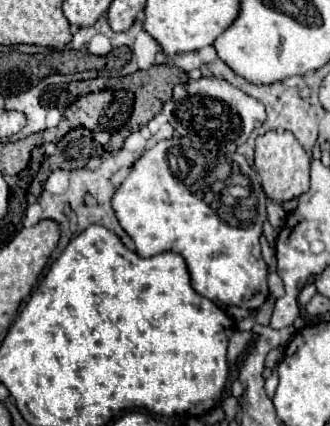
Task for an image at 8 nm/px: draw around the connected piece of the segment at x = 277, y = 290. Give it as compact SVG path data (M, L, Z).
M270 273L268 275L268 289L270 289L270 295L276 297L276 299L284 295L284 283L282 283L278 273Z

